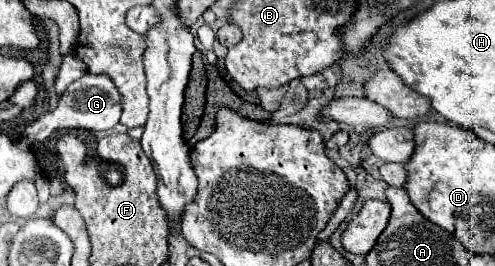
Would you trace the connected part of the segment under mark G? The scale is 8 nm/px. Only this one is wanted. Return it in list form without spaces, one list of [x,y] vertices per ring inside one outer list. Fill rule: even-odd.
[[[83,74],[79,80],[69,84],[65,94],[59,98],[57,108],[53,112],[45,114],[45,116],[39,116],[37,120],[28,124],[23,130],[23,135],[26,141],[32,145],[35,142],[43,142],[55,130],[75,130],[75,128],[83,128],[83,130],[109,130],[115,124],[119,124],[119,116],[121,116],[119,92],[113,86],[111,78],[109,76]]]

